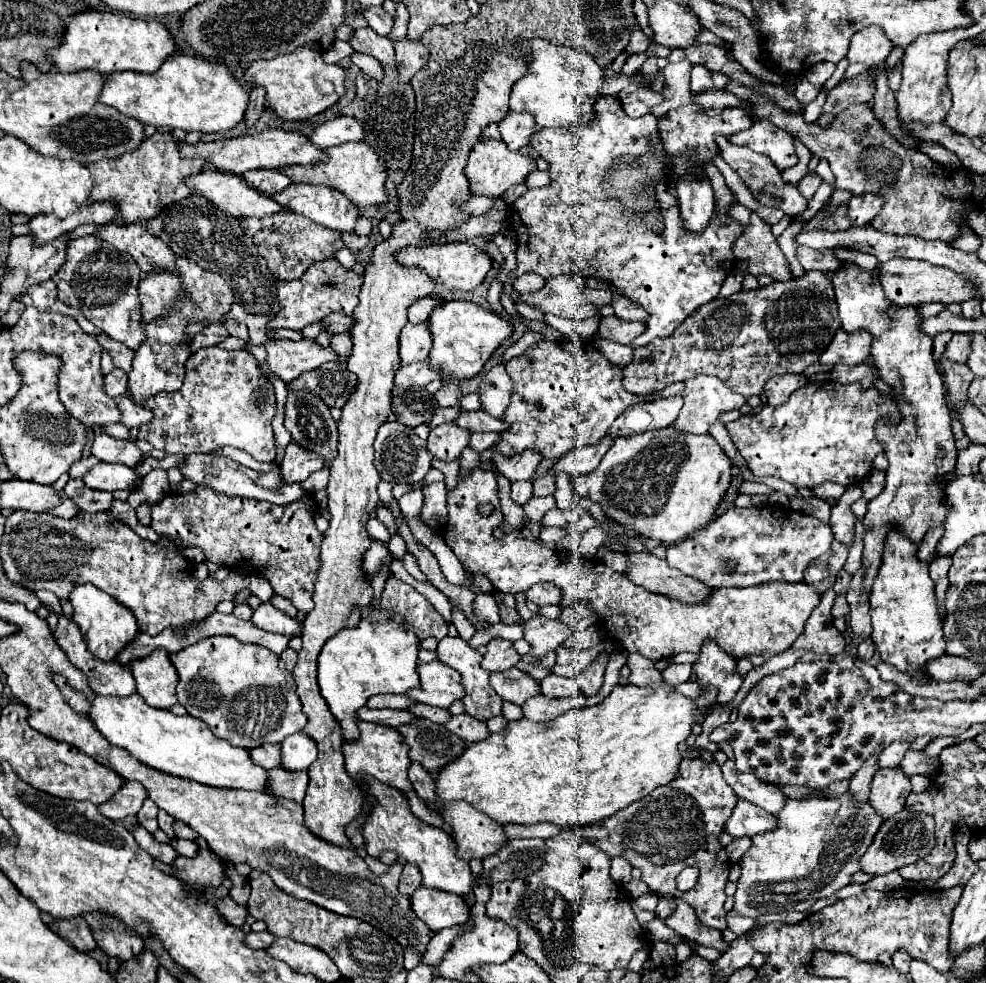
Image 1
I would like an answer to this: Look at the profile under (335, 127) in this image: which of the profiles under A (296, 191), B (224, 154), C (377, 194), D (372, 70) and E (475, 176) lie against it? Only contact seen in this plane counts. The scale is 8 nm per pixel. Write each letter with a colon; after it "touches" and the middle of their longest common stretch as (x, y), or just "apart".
A: apart
B: touches (313, 143)
C: touches (344, 143)
D: apart
E: apart

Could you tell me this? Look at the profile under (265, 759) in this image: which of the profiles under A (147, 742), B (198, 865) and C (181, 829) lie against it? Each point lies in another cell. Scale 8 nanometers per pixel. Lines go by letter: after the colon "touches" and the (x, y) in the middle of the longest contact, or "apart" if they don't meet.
A: touches (255, 762)
B: apart
C: apart

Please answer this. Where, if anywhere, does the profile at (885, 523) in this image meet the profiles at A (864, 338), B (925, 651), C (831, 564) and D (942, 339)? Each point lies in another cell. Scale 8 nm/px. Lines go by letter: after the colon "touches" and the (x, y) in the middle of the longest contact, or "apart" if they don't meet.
A: touches (862, 330)
B: touches (883, 548)
C: apart
D: touches (932, 351)

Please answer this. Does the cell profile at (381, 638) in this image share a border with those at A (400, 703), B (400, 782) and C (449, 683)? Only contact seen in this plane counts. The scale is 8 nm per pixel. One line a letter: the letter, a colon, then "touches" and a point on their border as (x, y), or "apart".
A: touches (385, 693)
B: touches (359, 734)
C: touches (419, 681)

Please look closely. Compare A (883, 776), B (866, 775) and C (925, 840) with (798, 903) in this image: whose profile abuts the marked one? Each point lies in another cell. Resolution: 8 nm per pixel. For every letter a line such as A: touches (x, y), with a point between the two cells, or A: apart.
A: touches (876, 811)
B: touches (855, 798)
C: touches (868, 846)

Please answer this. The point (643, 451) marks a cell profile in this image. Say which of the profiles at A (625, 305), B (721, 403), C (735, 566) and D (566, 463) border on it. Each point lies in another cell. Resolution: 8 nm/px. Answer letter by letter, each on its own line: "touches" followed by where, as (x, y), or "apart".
A: apart
B: touches (688, 431)
C: touches (692, 533)
D: touches (598, 465)

